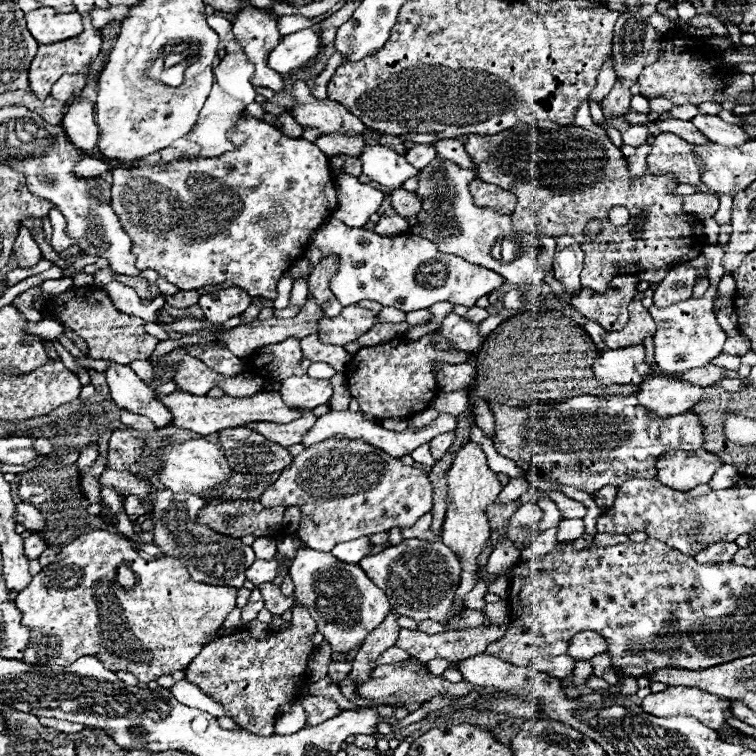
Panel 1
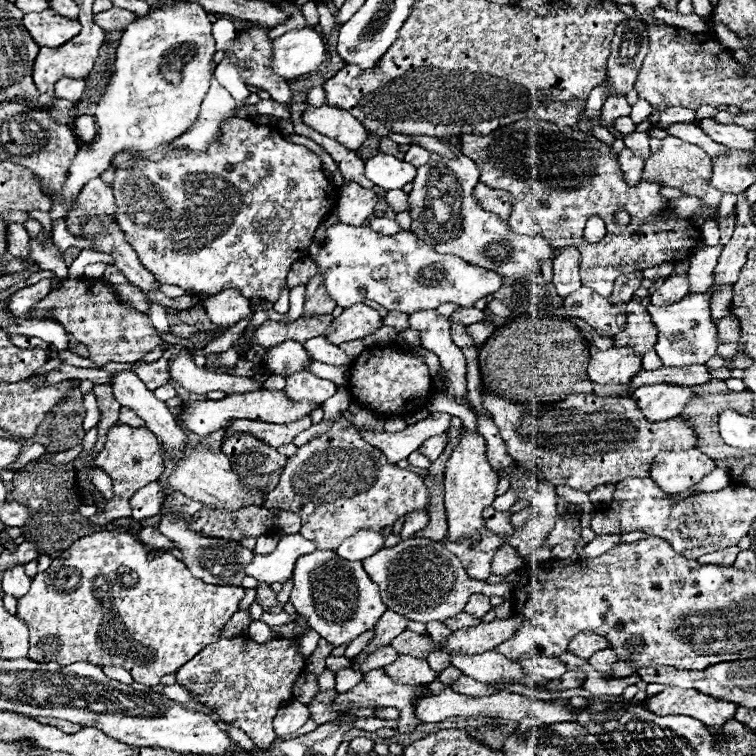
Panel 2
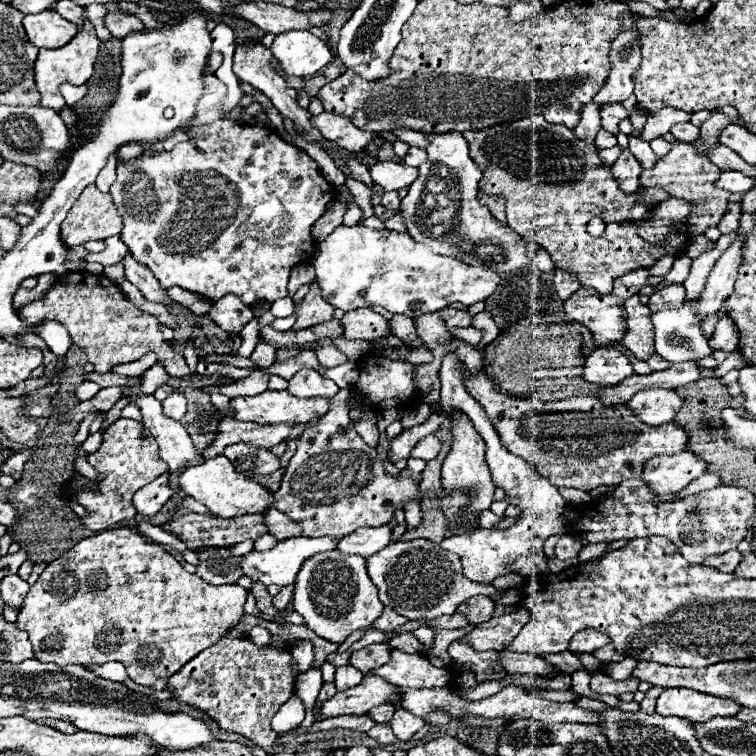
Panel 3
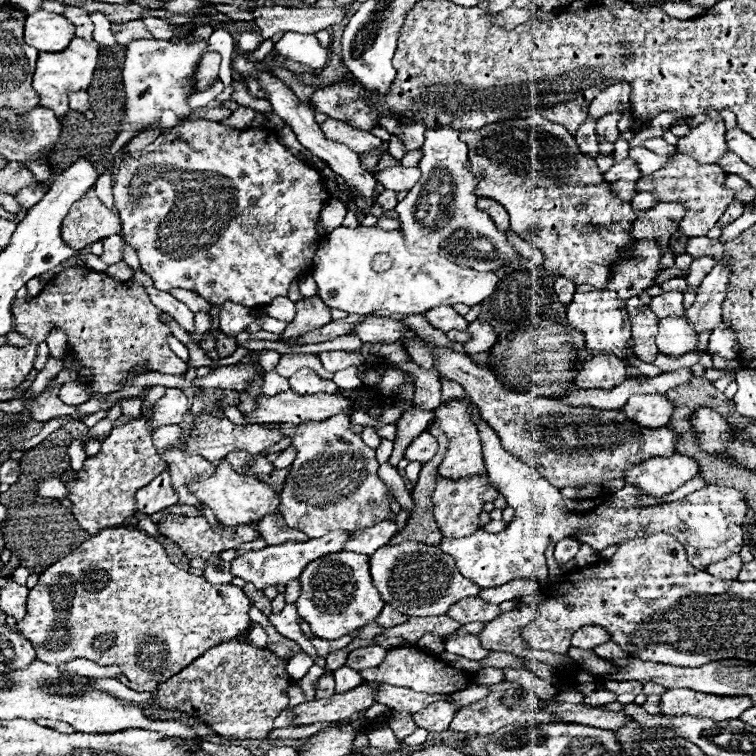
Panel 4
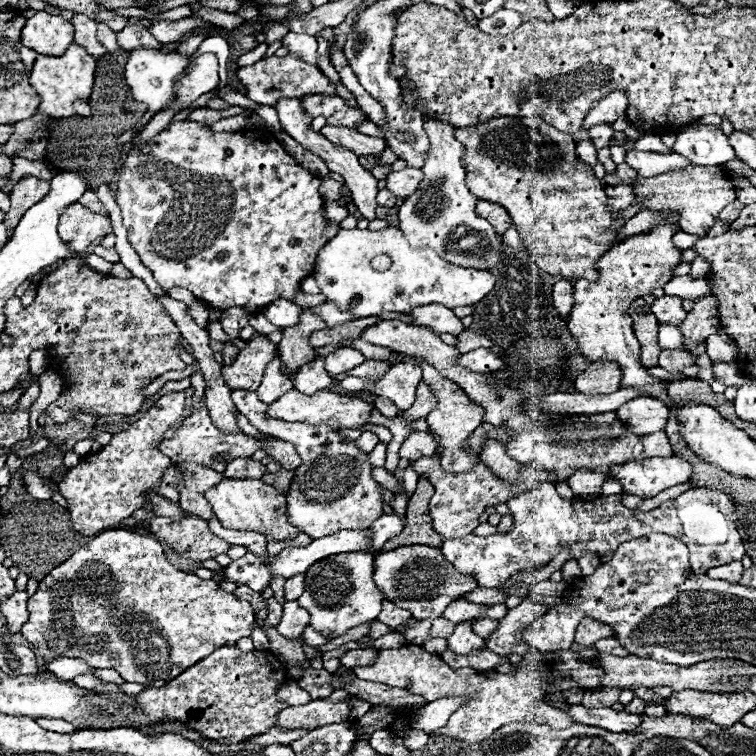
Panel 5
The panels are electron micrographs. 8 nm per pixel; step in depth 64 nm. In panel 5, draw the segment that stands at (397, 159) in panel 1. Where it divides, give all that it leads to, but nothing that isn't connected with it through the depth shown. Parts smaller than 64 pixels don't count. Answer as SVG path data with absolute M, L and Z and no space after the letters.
M404 168L404 170L398 170L398 172L390 172L386 176L386 188L390 192L396 194L396 198L410 198L416 190L418 190L418 184L422 182L422 170L418 168Z

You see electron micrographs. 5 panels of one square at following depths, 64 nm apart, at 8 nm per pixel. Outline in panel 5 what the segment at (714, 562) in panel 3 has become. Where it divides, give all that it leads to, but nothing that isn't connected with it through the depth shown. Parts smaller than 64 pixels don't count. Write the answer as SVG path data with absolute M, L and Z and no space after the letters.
M732 562L732 564L710 568L708 570L708 576L710 578L716 578L716 580L730 580L732 584L738 584L740 578L742 578L742 572L744 572L742 562Z

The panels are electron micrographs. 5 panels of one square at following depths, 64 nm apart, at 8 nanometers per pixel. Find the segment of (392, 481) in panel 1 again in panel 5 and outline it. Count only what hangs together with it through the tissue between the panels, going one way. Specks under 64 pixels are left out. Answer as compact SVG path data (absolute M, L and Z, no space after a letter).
M232 390L232 400L238 412L246 416L260 432L274 438L292 442L302 458L302 466L296 468L296 476L286 494L290 524L298 526L304 534L312 538L330 536L330 532L340 530L364 530L382 516L382 498L378 492L378 482L370 476L368 454L360 452L352 440L342 438L336 430L328 426L308 426L308 424L286 424L284 420L270 420L266 416L266 406L256 392Z

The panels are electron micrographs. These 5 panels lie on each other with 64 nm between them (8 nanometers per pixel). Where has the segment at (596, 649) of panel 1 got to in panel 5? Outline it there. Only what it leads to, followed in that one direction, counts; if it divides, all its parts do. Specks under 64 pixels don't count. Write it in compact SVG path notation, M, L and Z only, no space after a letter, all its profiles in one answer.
M586 616L586 618L580 620L580 624L576 628L574 642L576 644L582 644L582 646L592 646L596 640L606 638L606 636L612 636L612 634L614 634L614 630L608 624L602 624L600 620L590 620Z

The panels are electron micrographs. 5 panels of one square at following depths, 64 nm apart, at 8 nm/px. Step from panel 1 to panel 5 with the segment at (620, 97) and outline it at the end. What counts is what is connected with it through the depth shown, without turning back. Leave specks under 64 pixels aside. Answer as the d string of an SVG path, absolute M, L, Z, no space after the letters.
M600 124L600 126L594 126L588 130L588 138L594 142L596 148L604 148L612 142L612 124Z

